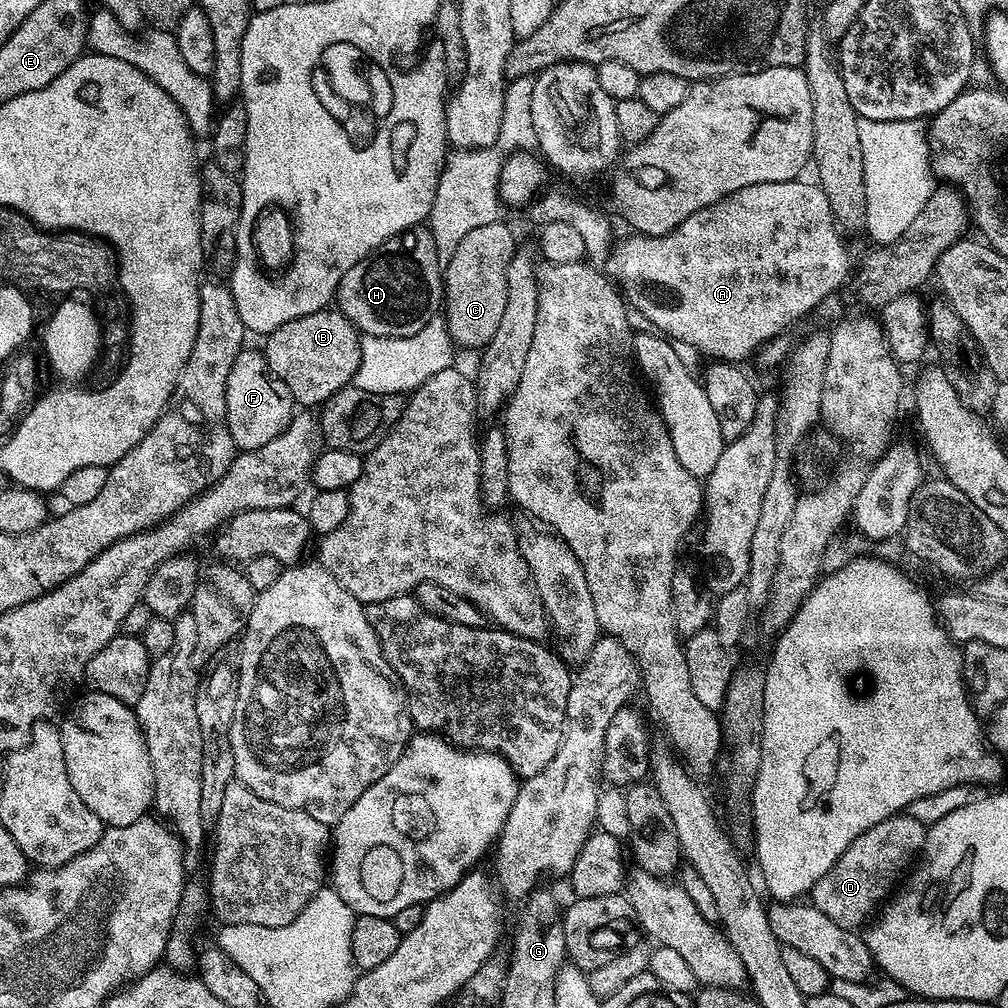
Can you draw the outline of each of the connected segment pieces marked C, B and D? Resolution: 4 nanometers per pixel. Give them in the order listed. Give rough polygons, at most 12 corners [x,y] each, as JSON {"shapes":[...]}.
{"shapes":[[[504,222],[458,242],[442,270],[453,341],[483,349],[506,307],[518,239]],[[338,310],[294,318],[262,351],[300,406],[323,406],[360,365]],[[926,825],[870,826],[816,880],[812,907],[867,925],[921,855]]]}

